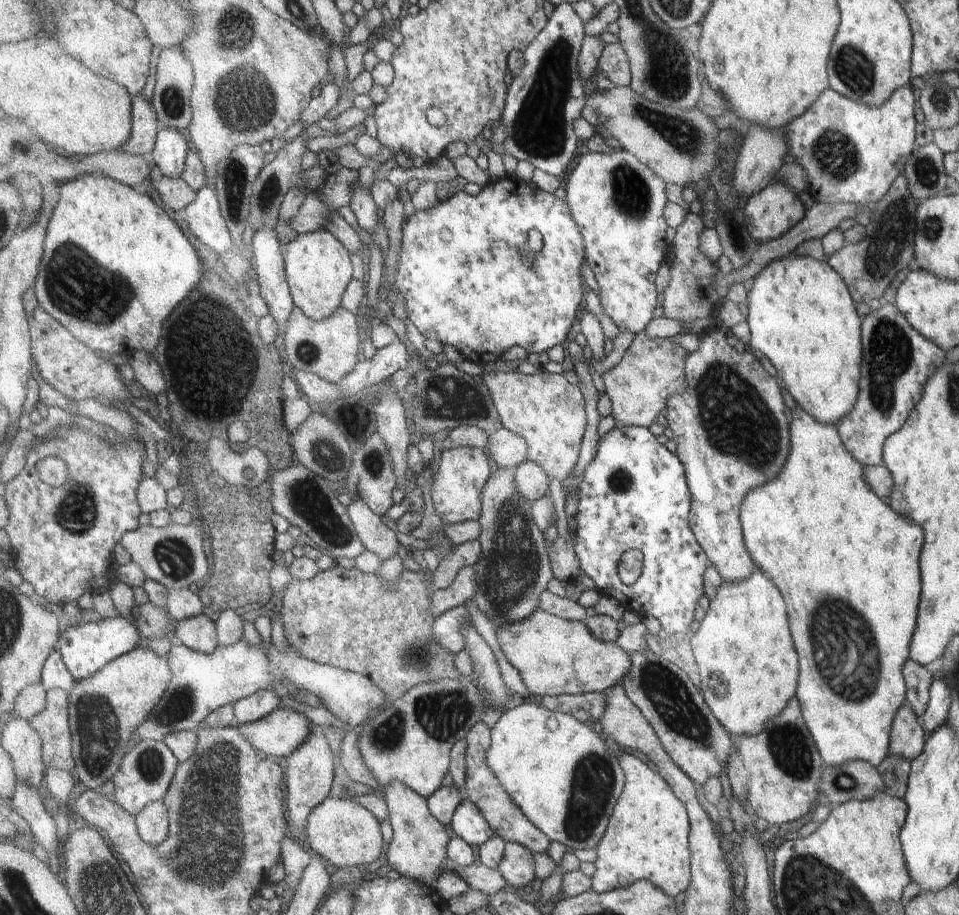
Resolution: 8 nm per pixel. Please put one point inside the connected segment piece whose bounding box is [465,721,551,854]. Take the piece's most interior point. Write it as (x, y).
(485, 790)

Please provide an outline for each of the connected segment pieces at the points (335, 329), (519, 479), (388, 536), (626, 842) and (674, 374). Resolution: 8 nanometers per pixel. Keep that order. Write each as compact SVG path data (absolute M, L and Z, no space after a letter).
M340 307L330 318L315 321L306 316L301 308L295 308L288 323L288 332L283 336L282 350L287 352L287 366L294 367L297 372L314 373L329 383L339 385L358 366L359 350L361 350L361 332L355 314Z
M529 460L515 470L514 482L517 493L530 503L549 491L548 474Z
M352 497L352 503L347 508L357 535L366 550L376 553L383 561L397 555L399 540L395 536L396 531L387 526L382 513L373 511L356 497Z
M623 753L618 759L626 772L627 784L623 796L617 803L609 830L595 848L598 856L594 862L596 871L593 876L592 890L606 893L620 888L629 888L637 881L649 880L671 898L685 894L691 886L691 820L686 805L675 796L670 784L667 784L659 773L653 772L647 764L631 754Z
M644 330L634 335L620 362L603 374L606 392L612 402L611 414L617 419L618 426L649 427L653 422L656 424L671 396L685 392L687 388L687 353L685 348L673 342L673 338L651 338Z

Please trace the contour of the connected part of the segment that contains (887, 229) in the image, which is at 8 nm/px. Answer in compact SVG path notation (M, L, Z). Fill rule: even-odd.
M900 175L879 201L866 205L870 218L864 227L865 235L861 242L845 244L827 258L827 266L841 277L854 303L881 298L895 274L914 258L913 237L918 204L919 200L911 196L905 178Z

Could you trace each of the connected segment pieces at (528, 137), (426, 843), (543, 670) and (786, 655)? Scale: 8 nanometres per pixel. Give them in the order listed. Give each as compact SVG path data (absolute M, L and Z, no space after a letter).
M566 2L556 7L549 20L534 44L523 52L525 64L508 88L501 124L507 133L503 142L506 153L557 177L567 172L579 148L574 123L582 116L588 100L586 80L579 67L587 23Z
M393 779L383 793L390 811L390 824L394 836L385 854L392 869L402 877L410 877L429 887L436 888L443 862L448 858L451 828L443 825L429 811L427 798L420 796L400 779Z
M539 609L526 620L496 630L507 661L518 671L535 699L546 695L605 693L621 683L633 667L631 655L616 642L595 637L583 621L571 621Z
M755 568L749 577L739 581L721 580L699 628L690 633L691 652L699 673L699 686L703 700L721 722L722 727L734 738L755 736L763 724L785 708L787 700L797 688L797 660L789 638L786 612L781 594L772 581Z

